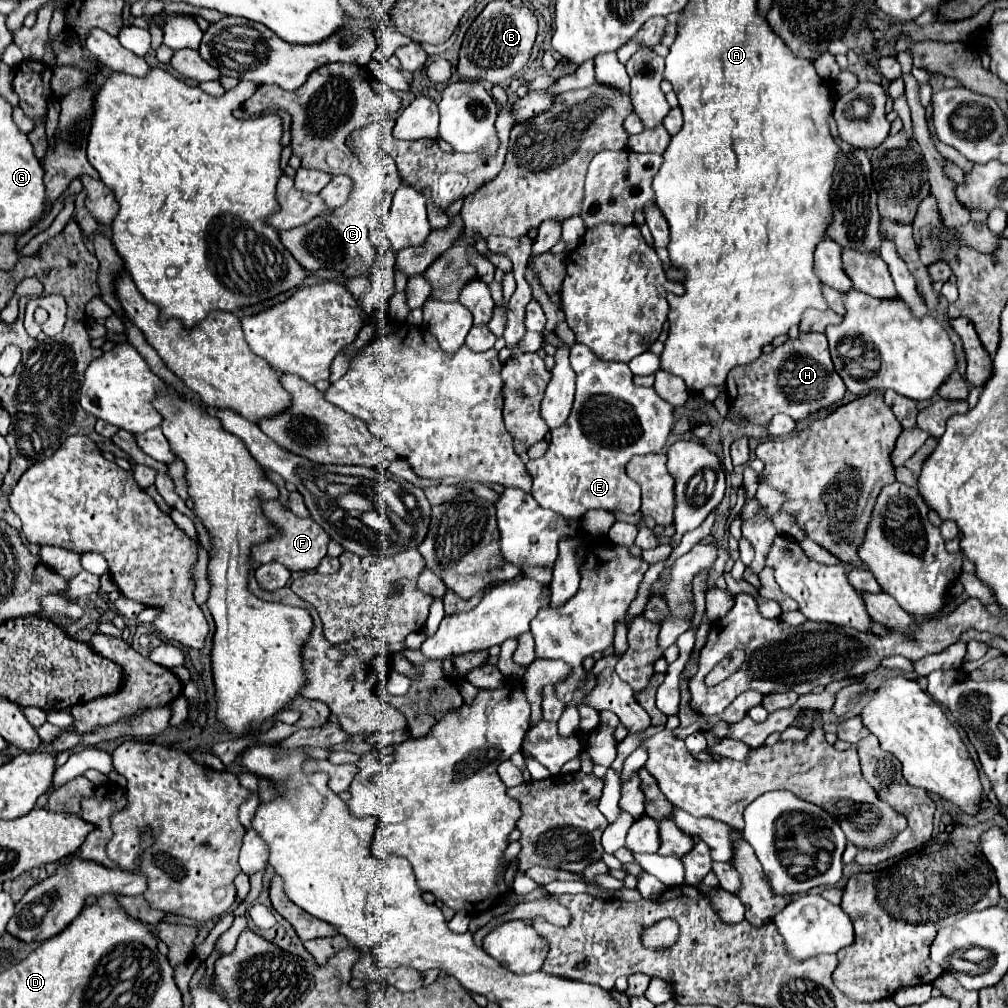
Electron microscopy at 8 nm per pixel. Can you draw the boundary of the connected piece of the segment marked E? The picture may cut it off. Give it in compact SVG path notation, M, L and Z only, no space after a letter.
M582 344L570 348L570 362L578 376L576 400L568 422L552 430L546 454L526 462L526 470L534 478L532 496L542 508L552 508L570 520L582 518L592 508L636 514L640 486L626 476L624 466L636 454L662 450L674 408L654 388L636 386L627 363L600 360Z

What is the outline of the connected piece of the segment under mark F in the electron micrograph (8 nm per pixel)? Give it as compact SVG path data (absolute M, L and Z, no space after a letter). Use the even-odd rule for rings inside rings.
M278 500L272 502L264 502L264 512L266 516L276 522L282 528L282 536L278 536L276 540L268 540L266 544L254 546L252 548L252 558L256 564L266 564L266 562L280 562L284 564L290 572L308 572L318 568L320 560L326 556L326 546L330 542L328 534L312 520L312 518L298 518L296 514L292 514L290 510L282 508L282 504Z

